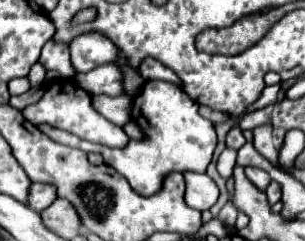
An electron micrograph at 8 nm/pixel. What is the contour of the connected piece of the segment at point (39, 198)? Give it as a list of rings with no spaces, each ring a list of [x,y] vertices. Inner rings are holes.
[[[32,183],[28,189],[28,207],[34,211],[44,211],[46,207],[50,207],[56,199],[56,191],[52,189],[52,185],[44,185],[44,183]]]

